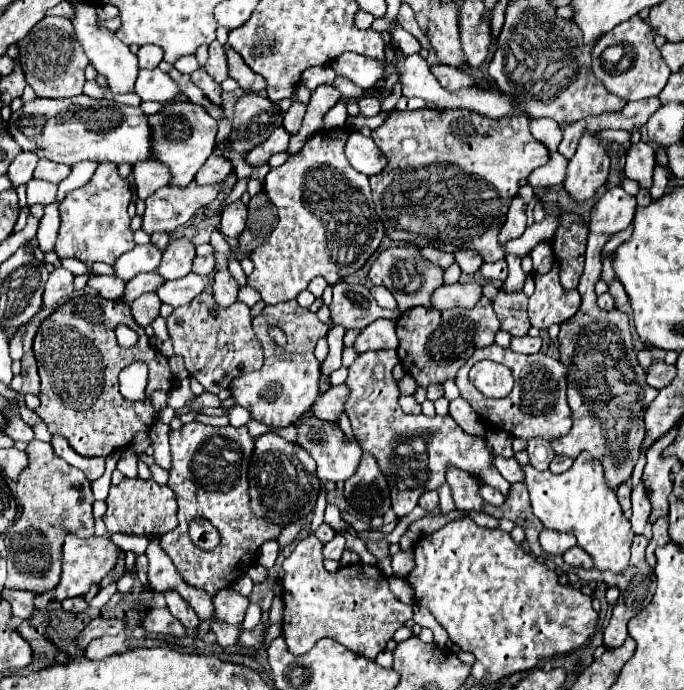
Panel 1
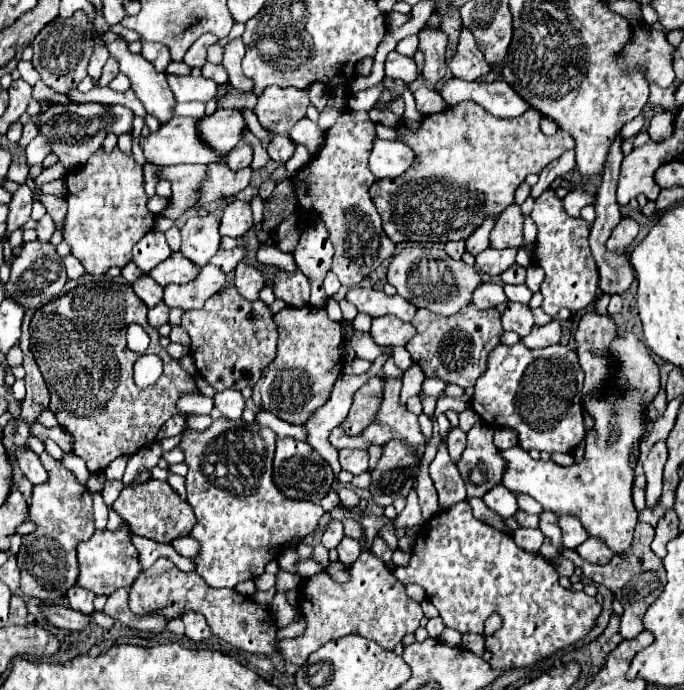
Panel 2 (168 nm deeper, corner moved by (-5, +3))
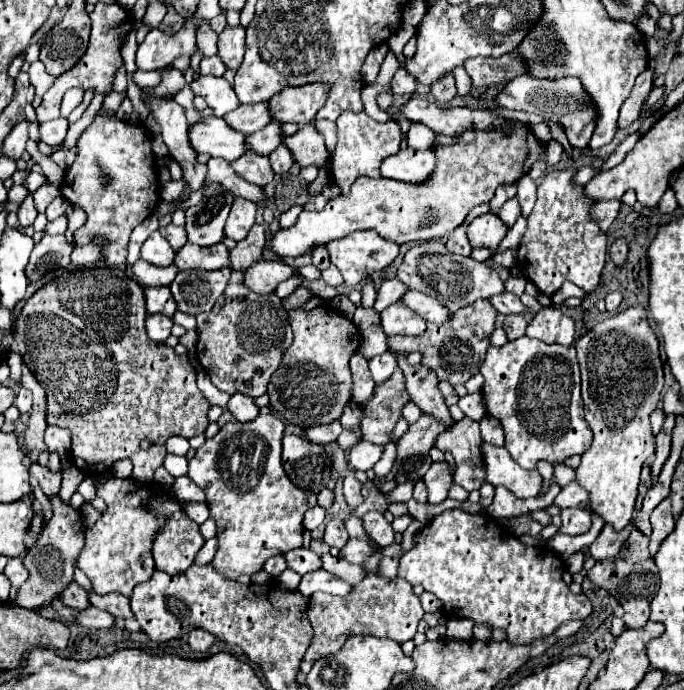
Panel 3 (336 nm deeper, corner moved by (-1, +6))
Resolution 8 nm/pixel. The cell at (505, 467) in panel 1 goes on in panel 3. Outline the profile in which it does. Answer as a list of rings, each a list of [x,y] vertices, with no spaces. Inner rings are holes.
[[[473,419],[457,421],[449,431],[443,431],[435,447],[449,451],[457,463],[453,481],[465,491],[475,491],[485,481],[485,467],[481,461],[481,435],[479,423]]]

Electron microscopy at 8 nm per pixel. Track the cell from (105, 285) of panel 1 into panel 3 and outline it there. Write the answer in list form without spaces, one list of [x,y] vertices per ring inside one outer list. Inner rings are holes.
[[[145,287],[145,299],[147,299],[147,311],[151,315],[161,313],[161,315],[167,315],[169,319],[173,319],[177,305],[167,287]]]

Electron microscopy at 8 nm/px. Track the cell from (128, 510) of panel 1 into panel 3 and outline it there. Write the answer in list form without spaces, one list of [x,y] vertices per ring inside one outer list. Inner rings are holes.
[[[163,489],[163,493],[159,497],[155,497],[153,503],[149,503],[149,507],[155,511],[155,513],[165,513],[167,515],[167,527],[155,537],[155,543],[153,543],[153,557],[155,557],[155,565],[159,571],[165,571],[169,575],[179,575],[179,573],[185,573],[193,561],[195,561],[195,555],[199,553],[199,549],[203,547],[205,539],[203,535],[199,533],[199,525],[195,521],[191,521],[183,511],[181,507],[177,505],[177,501],[173,499],[173,495]]]

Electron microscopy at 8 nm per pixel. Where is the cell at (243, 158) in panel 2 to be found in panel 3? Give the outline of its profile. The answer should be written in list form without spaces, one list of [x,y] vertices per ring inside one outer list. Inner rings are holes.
[[[271,121],[265,129],[247,137],[249,151],[261,153],[261,155],[269,155],[273,149],[277,149],[277,145],[281,145],[281,141],[283,141],[283,129],[281,129],[281,123],[277,121]]]

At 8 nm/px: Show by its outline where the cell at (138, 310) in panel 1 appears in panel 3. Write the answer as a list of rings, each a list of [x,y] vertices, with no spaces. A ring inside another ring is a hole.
[[[149,315],[147,317],[147,335],[151,341],[165,343],[167,337],[171,335],[171,327],[173,327],[173,321],[165,315]]]

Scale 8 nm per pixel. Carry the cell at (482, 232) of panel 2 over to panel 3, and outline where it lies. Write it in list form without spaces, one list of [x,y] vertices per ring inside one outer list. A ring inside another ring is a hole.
[[[517,183],[499,185],[499,187],[497,187],[495,197],[489,201],[489,205],[491,205],[491,213],[497,213],[497,211],[499,211],[499,207],[501,207],[507,199],[511,199],[511,197],[515,197],[515,195],[517,195]]]

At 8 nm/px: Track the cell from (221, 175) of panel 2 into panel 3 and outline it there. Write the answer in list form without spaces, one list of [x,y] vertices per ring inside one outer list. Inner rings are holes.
[[[245,153],[237,161],[233,161],[231,165],[241,177],[245,177],[247,181],[253,181],[257,185],[269,185],[273,181],[273,177],[275,177],[267,155]]]

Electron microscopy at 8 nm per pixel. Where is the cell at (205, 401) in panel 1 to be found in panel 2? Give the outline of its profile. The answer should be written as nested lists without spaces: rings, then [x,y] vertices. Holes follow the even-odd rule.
[[[225,390],[225,392],[215,392],[213,396],[215,400],[215,408],[229,420],[237,420],[241,418],[243,406],[245,406],[245,398],[241,396],[241,392],[237,390]]]

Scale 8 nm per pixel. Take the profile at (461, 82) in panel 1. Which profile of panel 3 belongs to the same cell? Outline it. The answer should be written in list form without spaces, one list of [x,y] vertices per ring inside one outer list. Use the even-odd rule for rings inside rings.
[[[517,77],[507,83],[507,87],[499,93],[497,103],[507,109],[537,113],[541,117],[549,117],[565,127],[567,139],[573,147],[587,147],[589,137],[593,135],[593,121],[597,121],[597,109],[593,109],[593,101],[589,101],[589,93],[581,89],[581,81],[577,77],[565,77],[563,81],[541,81],[539,77]]]

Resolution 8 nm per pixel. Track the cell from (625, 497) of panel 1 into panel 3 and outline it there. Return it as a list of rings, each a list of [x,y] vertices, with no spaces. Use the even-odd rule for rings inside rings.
[[[643,465],[643,471],[641,471],[641,485],[639,485],[639,497],[637,497],[637,507],[635,507],[635,511],[641,509],[641,501],[643,501],[645,493],[649,491],[649,487],[651,487],[651,469],[649,469],[649,465]]]

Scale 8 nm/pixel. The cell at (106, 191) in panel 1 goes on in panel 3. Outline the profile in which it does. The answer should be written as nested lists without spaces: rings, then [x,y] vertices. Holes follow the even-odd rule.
[[[95,117],[77,141],[77,159],[65,171],[61,193],[69,203],[83,207],[87,213],[87,223],[73,235],[75,243],[91,243],[95,235],[105,237],[109,243],[101,249],[101,255],[107,265],[119,265],[127,259],[131,231],[151,215],[151,209],[155,213],[159,203],[155,159],[157,157],[151,149],[151,131],[145,125],[115,117]],[[103,173],[111,177],[109,183],[103,181]]]

